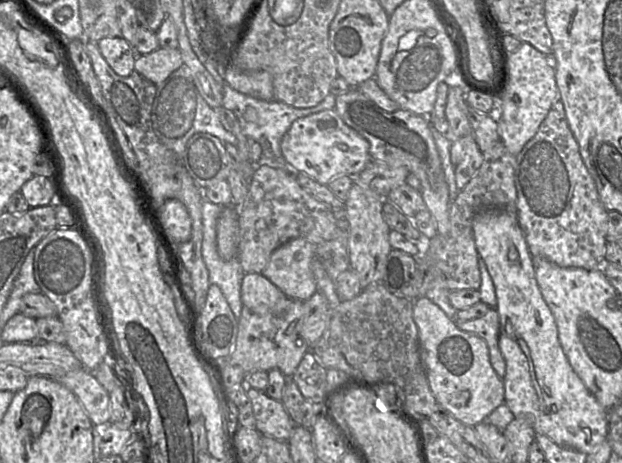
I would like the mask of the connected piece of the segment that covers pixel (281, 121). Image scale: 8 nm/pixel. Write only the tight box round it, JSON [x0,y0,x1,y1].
[215,82,336,171]

